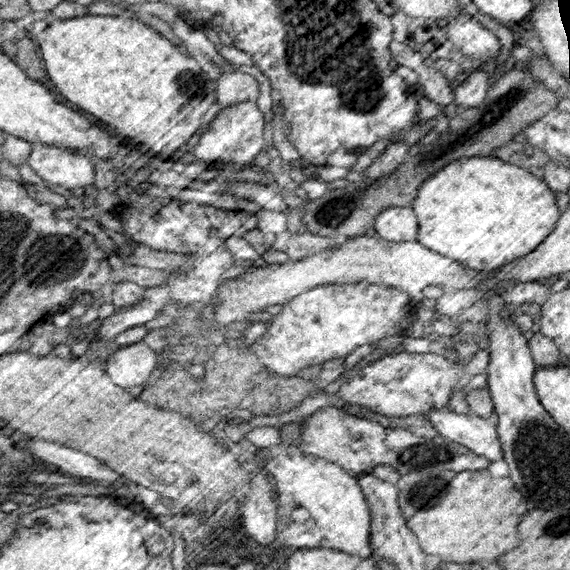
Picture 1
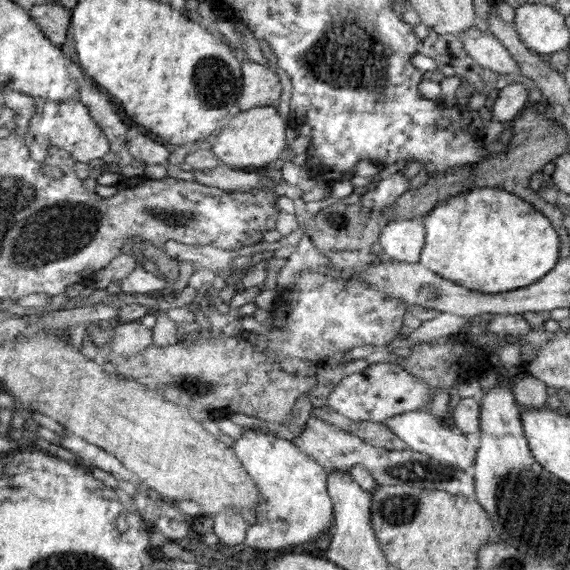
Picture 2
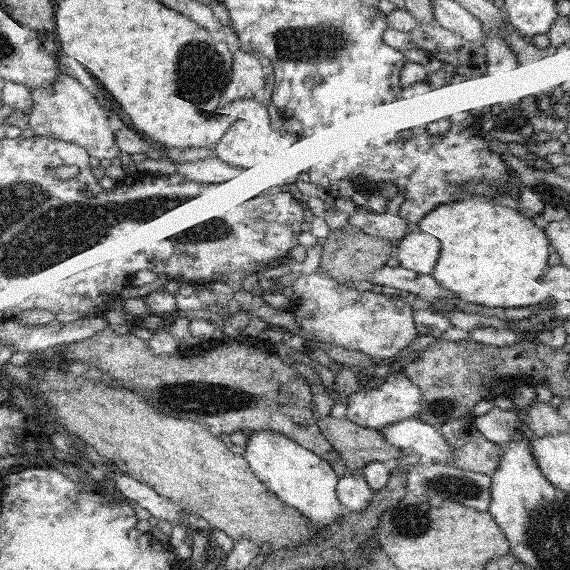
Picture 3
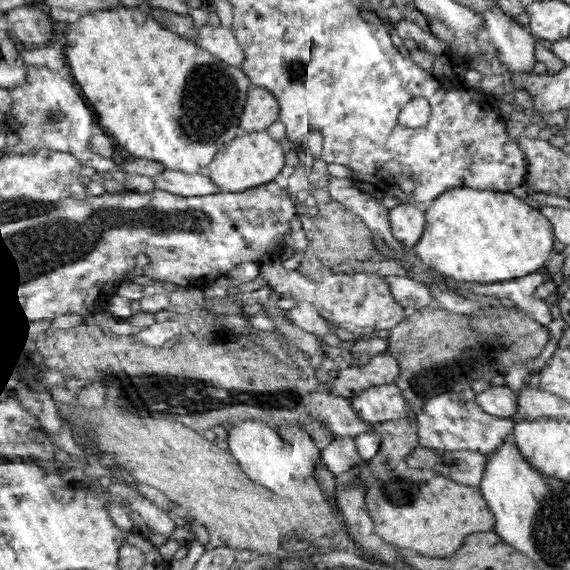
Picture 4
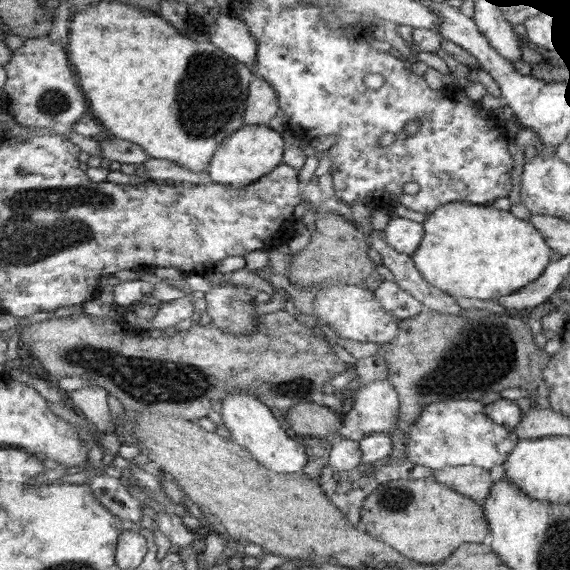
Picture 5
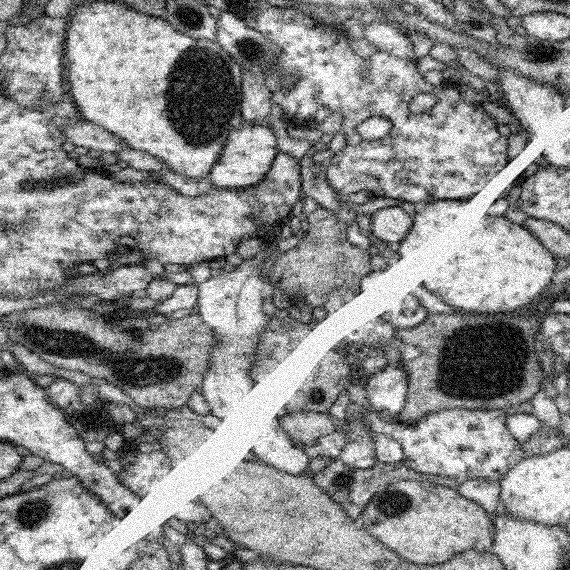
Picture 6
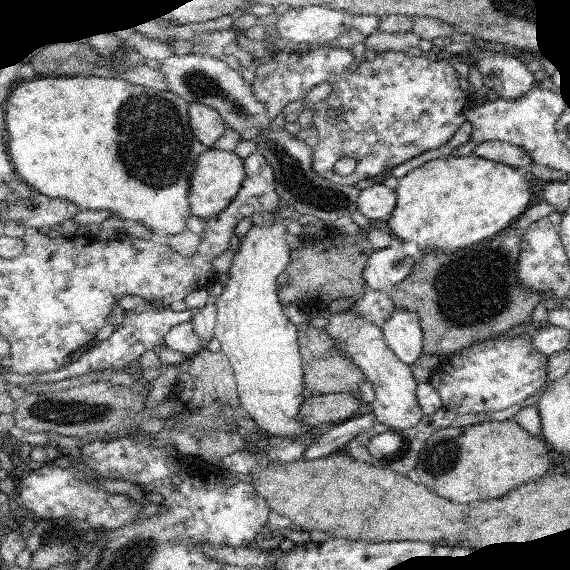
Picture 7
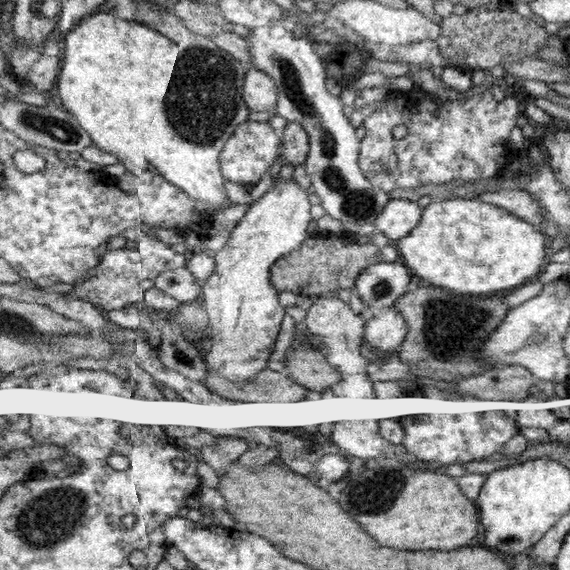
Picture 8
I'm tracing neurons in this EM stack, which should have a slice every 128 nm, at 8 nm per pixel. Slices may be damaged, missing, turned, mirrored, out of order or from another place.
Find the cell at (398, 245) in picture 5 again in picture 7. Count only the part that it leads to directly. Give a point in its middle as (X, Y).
(378, 202)

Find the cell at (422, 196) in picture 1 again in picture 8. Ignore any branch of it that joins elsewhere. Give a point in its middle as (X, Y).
(466, 246)

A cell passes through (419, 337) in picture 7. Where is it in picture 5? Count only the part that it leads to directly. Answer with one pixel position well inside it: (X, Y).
(377, 409)

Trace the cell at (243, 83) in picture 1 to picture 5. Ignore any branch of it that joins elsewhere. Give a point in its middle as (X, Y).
(263, 105)

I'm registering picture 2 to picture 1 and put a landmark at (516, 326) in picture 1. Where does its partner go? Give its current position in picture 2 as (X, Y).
(509, 356)

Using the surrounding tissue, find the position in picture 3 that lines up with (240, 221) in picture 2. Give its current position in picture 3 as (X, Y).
(255, 237)

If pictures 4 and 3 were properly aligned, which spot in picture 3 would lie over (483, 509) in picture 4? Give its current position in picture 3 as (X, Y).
(496, 534)

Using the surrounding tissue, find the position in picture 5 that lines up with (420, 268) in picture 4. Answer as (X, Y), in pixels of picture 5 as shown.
(419, 280)

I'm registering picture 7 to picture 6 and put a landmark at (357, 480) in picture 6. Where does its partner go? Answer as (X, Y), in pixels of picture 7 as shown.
(407, 444)

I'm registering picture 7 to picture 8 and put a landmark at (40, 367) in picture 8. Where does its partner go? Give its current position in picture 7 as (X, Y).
(79, 441)

